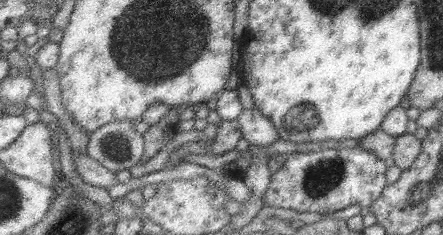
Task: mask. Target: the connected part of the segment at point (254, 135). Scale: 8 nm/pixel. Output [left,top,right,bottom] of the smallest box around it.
[239,108,282,146]

